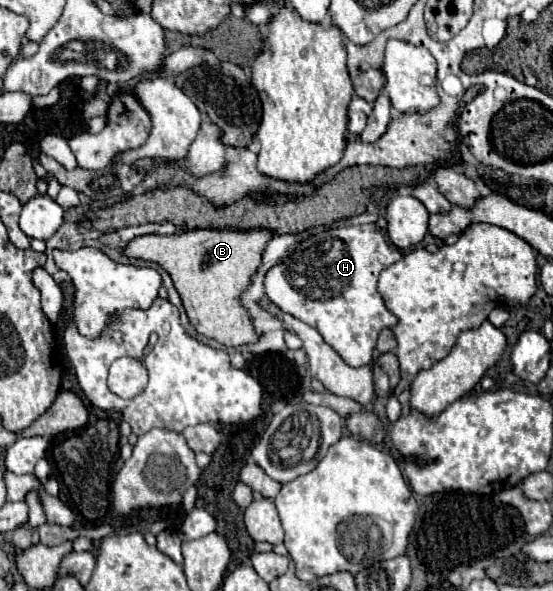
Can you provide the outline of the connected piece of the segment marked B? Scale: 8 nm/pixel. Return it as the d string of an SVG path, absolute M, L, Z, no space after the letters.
M192 229L178 235L136 237L124 251L128 257L154 261L170 273L198 333L226 347L240 347L260 339L240 297L250 287L272 233L272 229Z

